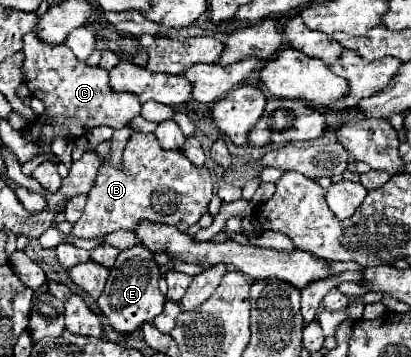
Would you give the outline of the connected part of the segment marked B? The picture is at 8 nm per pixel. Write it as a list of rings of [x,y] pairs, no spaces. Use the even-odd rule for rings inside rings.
[[[133,132],[121,158],[121,168],[101,164],[95,184],[87,194],[83,216],[73,224],[73,236],[97,238],[115,230],[131,230],[141,218],[173,224],[187,232],[207,212],[213,196],[211,174],[205,166],[195,166],[181,150],[163,150],[153,134]]]

